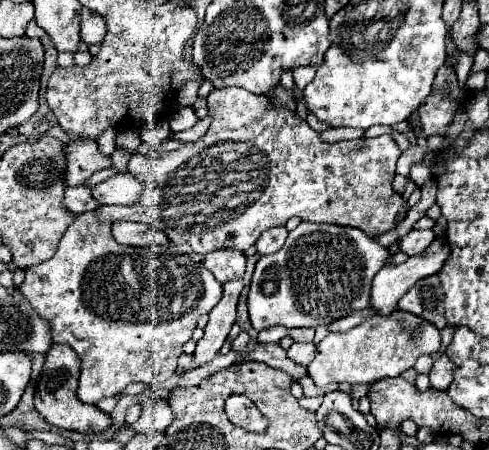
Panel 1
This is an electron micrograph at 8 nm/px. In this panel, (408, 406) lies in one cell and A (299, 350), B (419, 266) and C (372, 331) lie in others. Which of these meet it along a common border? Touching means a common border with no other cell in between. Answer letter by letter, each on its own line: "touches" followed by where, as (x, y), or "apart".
A: apart
B: apart
C: touches (384, 378)

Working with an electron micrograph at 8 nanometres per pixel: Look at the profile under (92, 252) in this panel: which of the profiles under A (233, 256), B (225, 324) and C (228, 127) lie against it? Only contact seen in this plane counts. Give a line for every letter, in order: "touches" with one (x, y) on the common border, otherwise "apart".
A: touches (210, 271)
B: touches (219, 301)
C: touches (188, 245)

